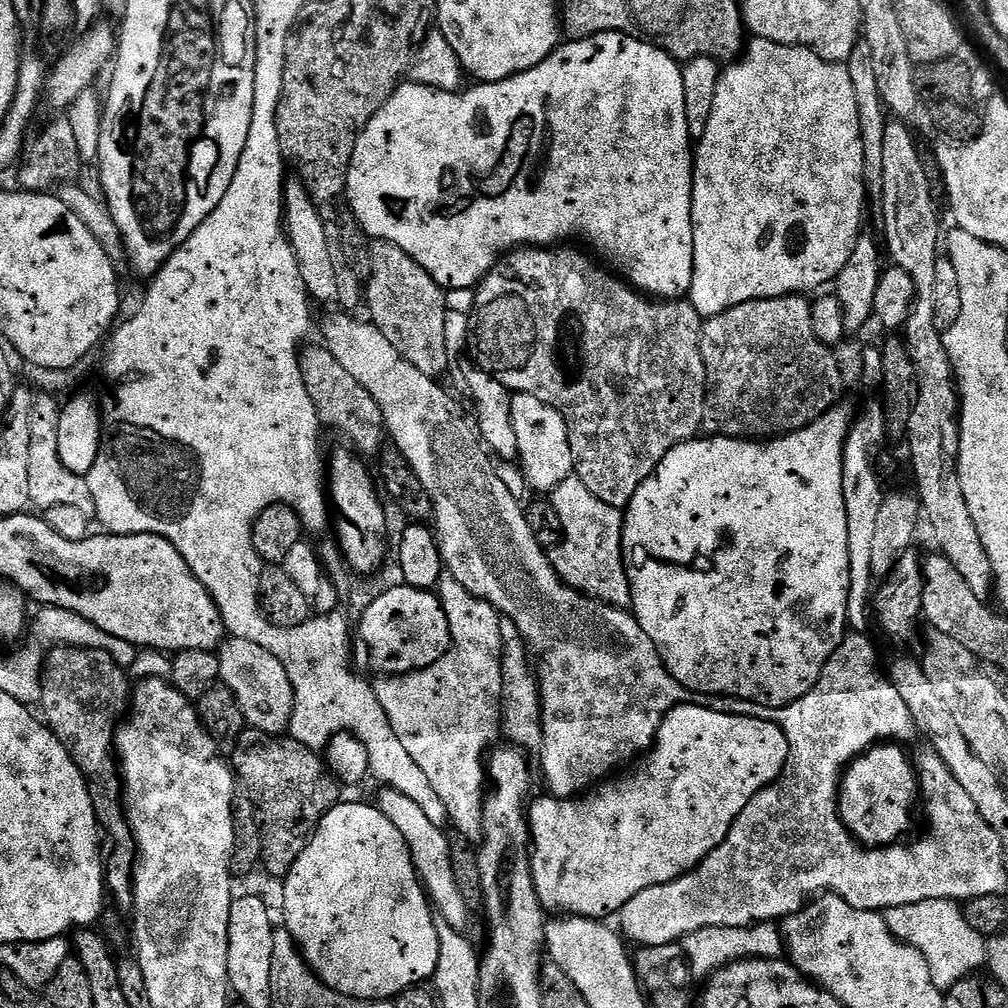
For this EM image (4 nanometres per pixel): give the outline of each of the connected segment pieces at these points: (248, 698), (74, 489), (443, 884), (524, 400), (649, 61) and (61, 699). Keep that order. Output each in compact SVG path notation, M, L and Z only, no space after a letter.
M238 637L225 639L218 655L219 679L234 694L234 698L238 698L245 725L262 730L271 736L285 735L289 731L292 711L295 708L295 692L282 662L255 642Z
M52 396L35 397L32 406L30 426L30 498L31 507L43 510L50 506L74 506L78 510L92 514L96 507L88 489L85 477L66 470L62 458L58 458L58 418L61 405Z
M385 786L379 790L381 792L377 794L376 800L374 799L375 807L379 808L383 816L390 818L390 822L394 822L398 834L402 834L402 838L408 843L416 874L424 885L424 891L428 893L431 903L438 909L442 919L452 928L467 929L470 909L462 898L461 892L458 891L458 882L454 882L454 866L450 866L448 832L430 822L418 803L405 794Z
M521 392L513 395L510 414L514 418L514 435L518 437L518 467L527 487L536 494L551 494L574 472L567 422L557 408L542 402L542 398Z
M603 32L585 40L561 43L538 66L534 66L528 72L500 80L497 84L476 82L471 85L473 88L465 87L463 91L447 92L446 90L434 90L430 86L415 82L401 83L394 95L382 106L382 110L378 110L378 114L374 114L374 118L370 118L366 130L362 130L362 134L354 146L354 154L348 167L348 182L346 185L346 201L348 200L349 206L352 207L349 208L350 214L360 223L362 230L369 238L373 241L385 240L402 250L406 250L406 254L410 254L424 270L432 275L434 282L438 282L441 288L445 290L451 290L451 288L475 289L480 281L488 275L488 271L499 260L503 260L509 252L515 249L525 246L556 246L561 242L571 241L568 240L571 236L585 236L609 260L609 262L607 261L609 265L620 264L621 270L619 269L619 271L622 273L623 279L631 284L637 292L649 298L659 298L665 302L687 297L692 291L692 279L694 278L694 225L692 225L694 141L690 134L690 126L686 122L686 86L682 86L683 73L684 69L681 61L676 60L671 54L665 52L663 48L651 42L645 42L639 35L627 32Z
M62 644L53 647L44 657L39 703L39 707L44 708L42 719L58 742L66 746L78 770L82 770L82 778L90 790L90 802L97 806L115 801L122 792L116 759L116 729L130 707L134 688L128 682L130 676L126 669L101 648L74 648L71 644Z

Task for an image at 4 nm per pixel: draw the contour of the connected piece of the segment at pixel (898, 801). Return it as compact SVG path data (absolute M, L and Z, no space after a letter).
M880 742L861 752L842 773L838 789L838 811L840 821L848 827L848 832L861 845L870 848L886 848L889 844L903 841L912 828L912 811L918 808L918 777L911 755L903 752L896 742Z

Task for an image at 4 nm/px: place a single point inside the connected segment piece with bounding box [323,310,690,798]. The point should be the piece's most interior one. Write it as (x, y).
(604, 689)

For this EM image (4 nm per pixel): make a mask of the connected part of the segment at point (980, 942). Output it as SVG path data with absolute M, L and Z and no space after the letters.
M923 900L917 904L907 904L901 908L890 908L883 913L886 926L890 934L894 934L903 943L914 946L926 958L926 966L930 966L930 978L934 986L941 990L953 988L960 980L973 975L977 970L985 967L988 958L988 946L985 937L974 930L966 922L961 905L955 900Z

